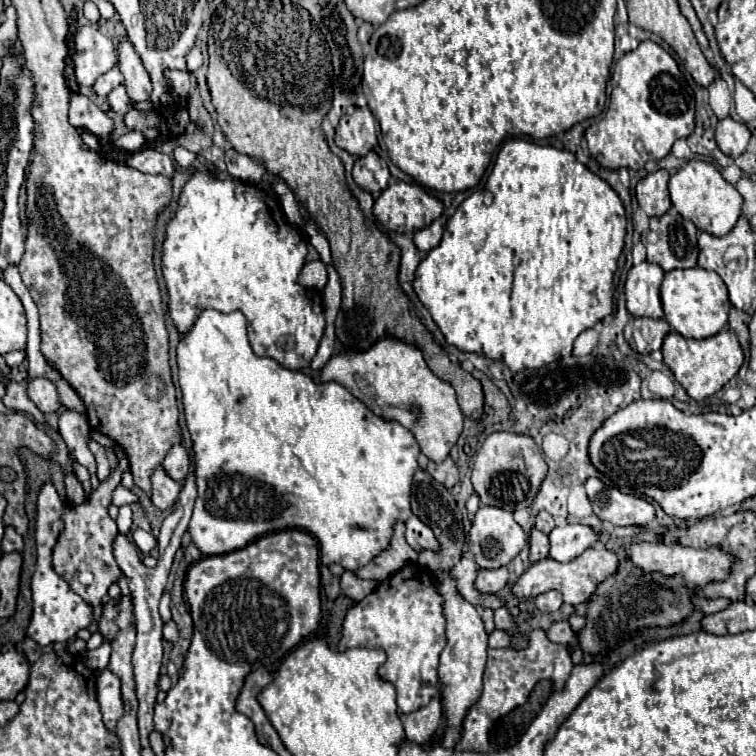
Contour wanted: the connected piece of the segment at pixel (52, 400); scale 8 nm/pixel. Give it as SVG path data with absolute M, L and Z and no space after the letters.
M43 377L33 379L29 383L29 387L27 387L27 395L37 405L37 409L41 413L45 413L45 415L59 411L59 407L61 407L57 389L55 389L55 385L49 379L43 379Z

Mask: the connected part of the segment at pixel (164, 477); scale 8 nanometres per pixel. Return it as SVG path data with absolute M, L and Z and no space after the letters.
M157 467L153 477L153 489L151 489L151 501L157 509L165 511L165 509L171 509L179 497L179 491L181 491L181 485L177 481L173 481L165 471L163 467Z

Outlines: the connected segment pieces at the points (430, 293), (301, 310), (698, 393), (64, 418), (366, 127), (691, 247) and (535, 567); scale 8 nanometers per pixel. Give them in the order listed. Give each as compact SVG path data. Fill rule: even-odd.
M511 139L499 149L495 165L487 177L483 191L475 191L459 205L459 209L445 227L441 243L435 249L431 249L427 257L419 263L415 271L413 287L419 301L427 307L427 311L431 313L433 321L437 323L449 345L455 345L459 351L469 351L489 359L503 361L511 371L543 367L561 357L569 357L577 335L585 329L591 329L595 323L599 323L603 317L607 317L613 311L613 275L617 271L617 259L625 245L625 227L627 227L627 217L619 195L601 177L597 177L585 165L581 165L571 151L555 149L551 145L537 145L525 139Z
M195 173L179 197L175 217L163 243L163 275L169 289L169 309L183 333L201 309L241 311L247 317L251 347L261 357L271 357L289 369L307 367L325 329L323 299L317 289L305 289L297 277L307 255L307 239L289 227L281 203L261 187L239 187L239 181L219 181L211 173Z
M729 329L719 331L713 337L707 339L687 339L675 331L671 331L663 341L663 363L673 371L675 379L681 383L681 387L687 391L687 395L695 401L707 399L713 393L717 393L743 365L743 349L737 341L737 335Z
M65 411L59 417L59 433L65 439L71 457L83 465L90 474L96 474L96 460L88 447L90 425L83 413Z
M355 107L353 111L341 117L335 143L347 153L363 157L377 145L377 122L367 107Z
M673 207L661 217L651 217L646 240L643 239L647 261L657 263L663 271L695 267L699 255L697 235L697 227Z
M589 547L585 549L579 557L575 557L573 561L569 563L559 563L551 557L547 559L541 559L537 563L533 563L517 581L515 585L511 587L511 593L517 597L517 599L533 599L549 589L555 589L563 595L565 603L571 603L571 605L579 605L579 603L585 603L597 589L597 585L611 573L617 571L617 555L607 551L605 547Z

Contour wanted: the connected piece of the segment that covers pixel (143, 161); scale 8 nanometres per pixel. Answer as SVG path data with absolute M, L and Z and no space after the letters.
M141 149L137 153L133 153L127 163L141 171L141 173L159 173L159 175L165 175L169 179L173 179L173 173L175 173L175 167L173 167L173 161L169 155L163 155L155 149Z

